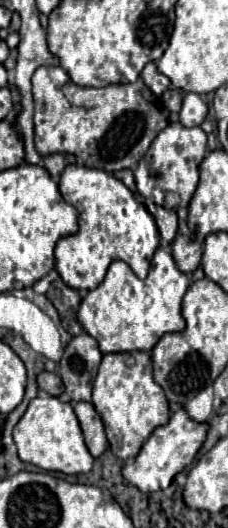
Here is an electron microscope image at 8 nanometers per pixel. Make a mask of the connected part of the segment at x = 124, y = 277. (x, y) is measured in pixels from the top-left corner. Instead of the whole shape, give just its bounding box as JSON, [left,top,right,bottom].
[77,249,189,353]

